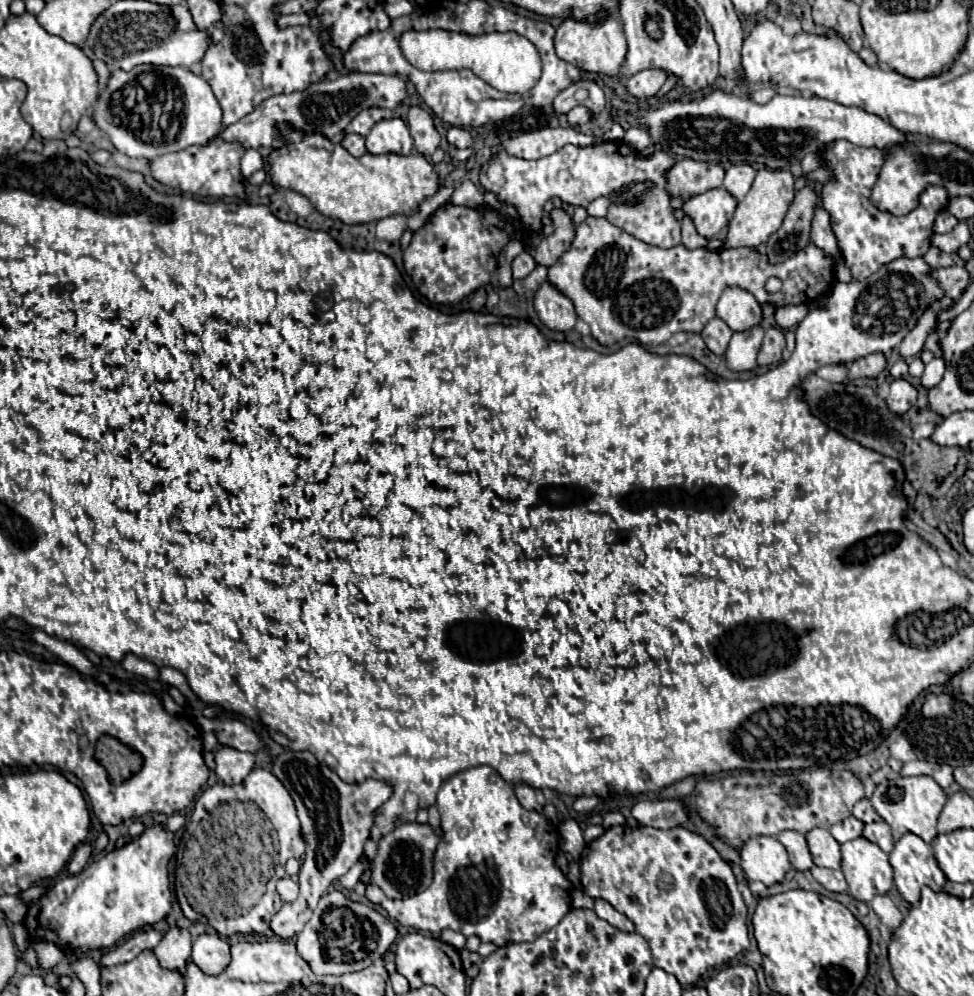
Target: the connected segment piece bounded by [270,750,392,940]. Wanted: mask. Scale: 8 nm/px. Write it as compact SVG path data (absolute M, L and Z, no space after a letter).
M284 750L278 754L272 764L272 774L290 792L302 826L302 838L306 842L306 852L298 874L300 896L296 902L284 904L282 910L278 910L270 920L272 932L278 938L288 940L296 936L310 920L320 896L328 892L332 880L346 874L362 858L364 844L370 838L370 830L374 826L374 814L392 796L392 786L374 778L368 778L360 784L344 782L336 772L332 772L326 764L320 764L314 754L306 750Z

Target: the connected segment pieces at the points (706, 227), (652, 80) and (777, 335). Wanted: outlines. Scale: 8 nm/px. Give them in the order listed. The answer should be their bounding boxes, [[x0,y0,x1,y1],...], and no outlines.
[[682,188,736,240],[626,70,666,100],[758,328,786,366]]

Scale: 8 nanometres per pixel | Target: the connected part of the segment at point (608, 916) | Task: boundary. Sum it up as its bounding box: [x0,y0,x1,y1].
[594,900,634,932]

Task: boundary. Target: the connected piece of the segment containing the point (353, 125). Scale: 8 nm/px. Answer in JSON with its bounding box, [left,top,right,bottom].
[346,108,386,136]

